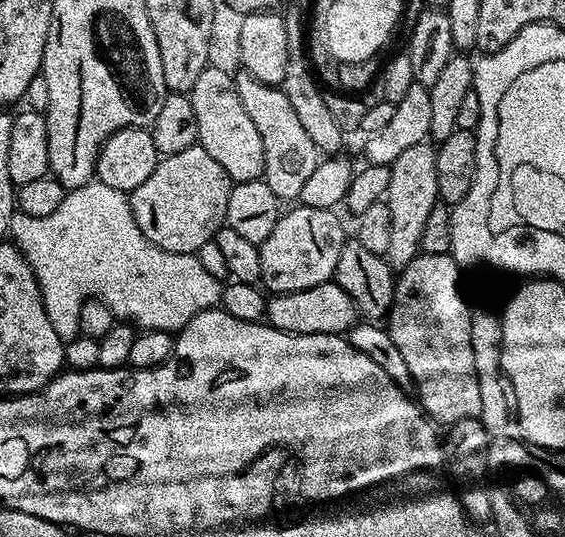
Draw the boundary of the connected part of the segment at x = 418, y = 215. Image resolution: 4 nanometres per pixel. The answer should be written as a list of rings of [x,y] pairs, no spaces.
[[[424,140],[408,147],[408,151],[402,152],[389,166],[388,191],[384,198],[388,207],[389,242],[388,251],[384,256],[391,269],[395,271],[401,271],[410,260],[418,256],[424,223],[428,223],[428,214],[432,207],[439,204],[436,187],[437,154],[437,148],[429,140]]]

